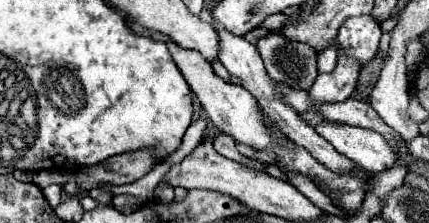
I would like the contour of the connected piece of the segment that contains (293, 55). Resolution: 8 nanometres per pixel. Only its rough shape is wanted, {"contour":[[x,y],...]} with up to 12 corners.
{"contour":[[280,33],[256,45],[268,75],[310,89],[316,51]]}

